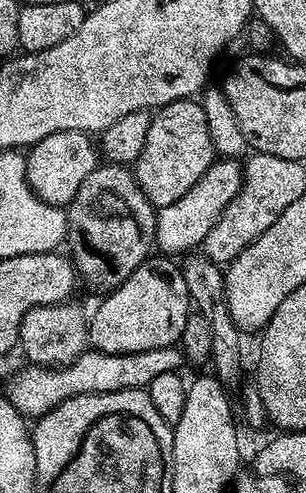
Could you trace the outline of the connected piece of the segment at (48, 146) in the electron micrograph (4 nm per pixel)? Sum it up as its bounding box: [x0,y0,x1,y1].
[26,131,101,207]

